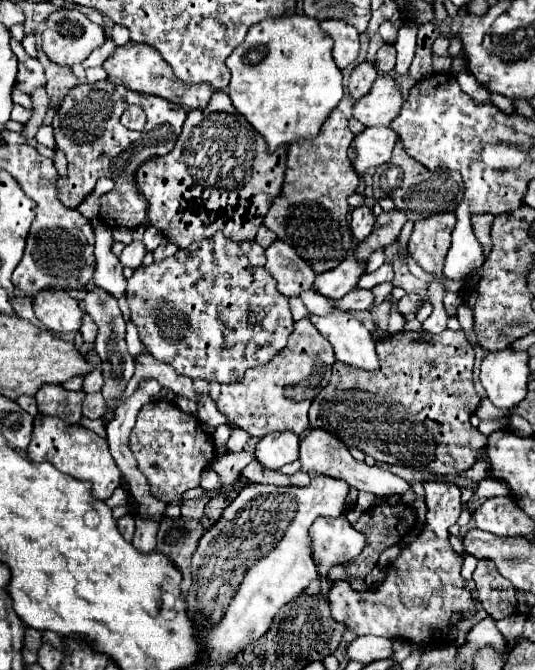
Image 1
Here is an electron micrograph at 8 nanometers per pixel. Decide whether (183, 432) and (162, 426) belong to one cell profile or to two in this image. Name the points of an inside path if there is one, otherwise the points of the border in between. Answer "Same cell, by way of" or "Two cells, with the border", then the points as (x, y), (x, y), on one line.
Same cell, by way of (172, 425)

